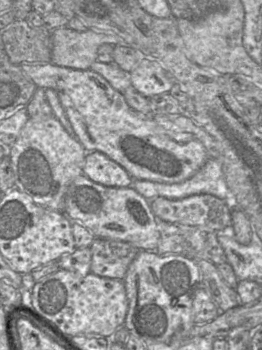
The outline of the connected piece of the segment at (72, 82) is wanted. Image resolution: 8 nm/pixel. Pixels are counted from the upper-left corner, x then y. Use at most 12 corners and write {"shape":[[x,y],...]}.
{"shape":[[19,65],[53,89],[88,151],[132,177],[191,178],[210,158],[178,143],[92,71]]}

